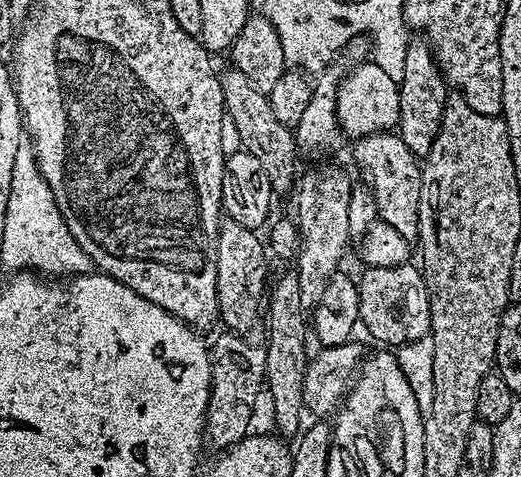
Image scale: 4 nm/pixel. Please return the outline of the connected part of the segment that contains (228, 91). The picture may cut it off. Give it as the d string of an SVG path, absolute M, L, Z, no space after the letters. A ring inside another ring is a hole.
M229 69L221 75L221 88L223 89L223 101L225 102L225 114L231 121L235 121L235 130L239 132L239 141L244 151L256 157L259 165L267 173L269 183L275 189L281 189L294 182L293 166L299 162L294 132L279 123L274 116L274 110L269 104L269 96L264 91L255 89L236 69Z

